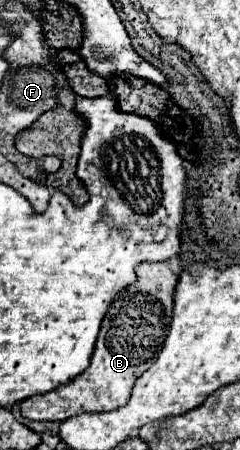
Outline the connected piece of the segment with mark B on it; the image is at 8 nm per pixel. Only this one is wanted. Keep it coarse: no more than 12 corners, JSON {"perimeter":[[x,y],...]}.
{"perimeter":[[168,263],[102,321],[90,367],[22,401],[24,417],[64,421],[128,403],[168,335]]}

